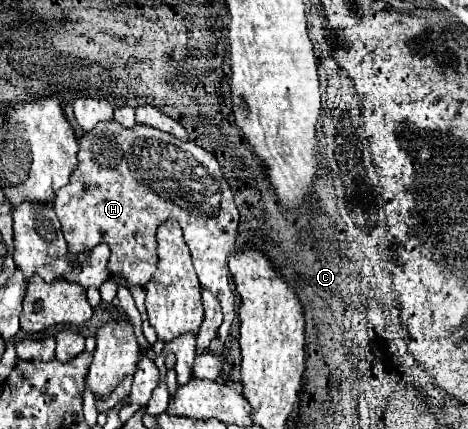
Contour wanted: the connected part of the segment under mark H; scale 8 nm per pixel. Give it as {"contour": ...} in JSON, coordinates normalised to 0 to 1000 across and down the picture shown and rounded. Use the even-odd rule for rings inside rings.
{"contour":[[[216,284],[190,312],[169,322],[169,387],[160,392],[143,434],[122,443],[118,494],[130,513],[130,536],[147,569],[147,606],[179,583],[194,583],[205,571],[224,566],[237,583],[233,634],[259,643],[271,662],[310,667],[327,653],[335,634],[335,564],[331,536],[361,508],[378,508],[391,531],[391,550],[408,592],[417,601],[417,634],[425,643],[429,671],[451,676],[476,718],[476,755],[468,765],[472,802],[485,797],[494,751],[502,741],[502,676],[498,643],[485,625],[485,606],[506,587],[511,564],[511,490],[498,466],[494,434],[476,415],[468,378],[455,359],[438,354],[425,336],[408,326],[382,326],[344,303],[314,294],[263,298],[250,284]]]}

